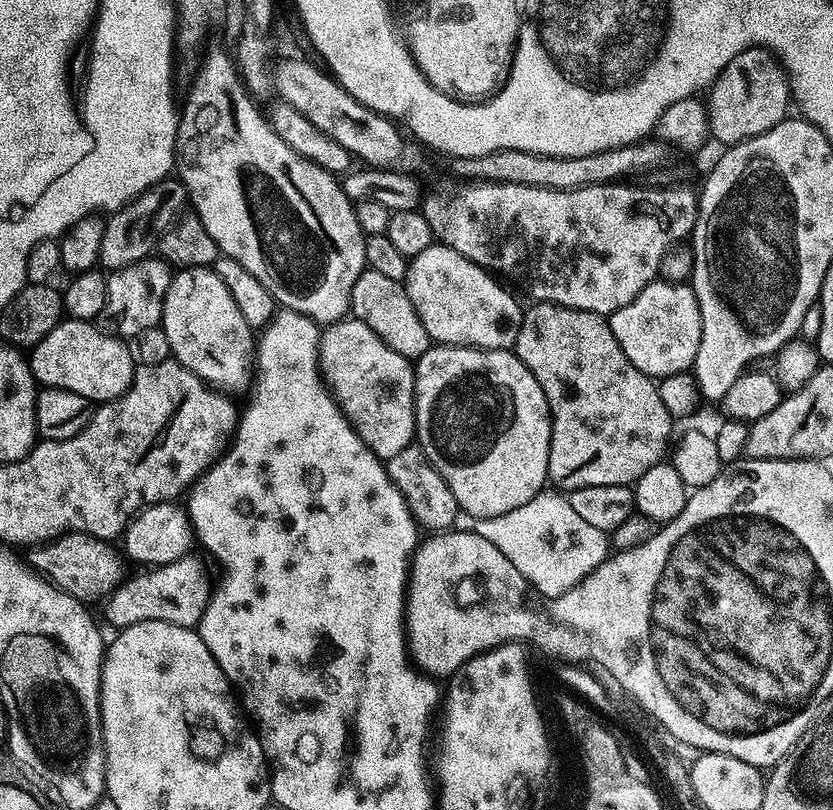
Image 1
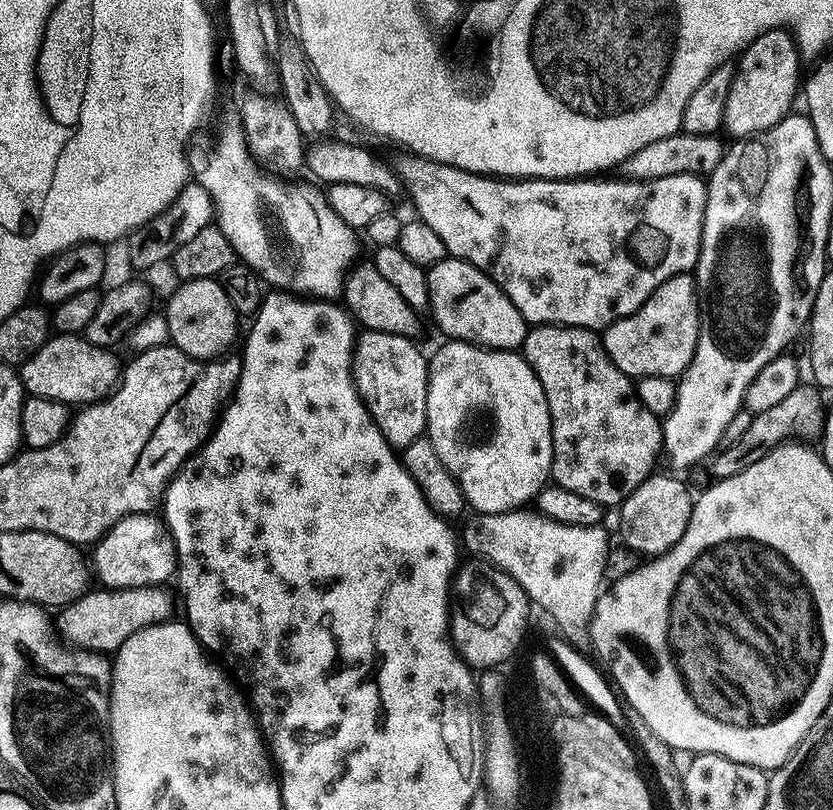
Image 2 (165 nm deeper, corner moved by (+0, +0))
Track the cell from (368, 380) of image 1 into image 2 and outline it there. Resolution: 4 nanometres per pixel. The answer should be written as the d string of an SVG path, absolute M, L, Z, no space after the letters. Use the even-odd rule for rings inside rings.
M367 331L358 342L354 350L354 379L356 387L360 389L369 411L376 419L376 424L384 429L384 437L392 445L399 449L407 448L410 442L414 442L425 435L428 427L428 414L426 412L428 398L428 361L422 349L416 345L415 339L399 336L398 334L386 334L385 332Z

